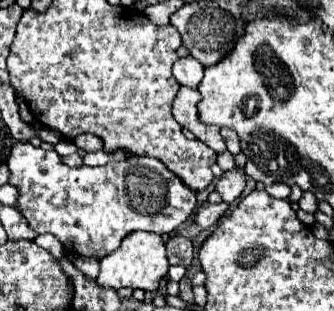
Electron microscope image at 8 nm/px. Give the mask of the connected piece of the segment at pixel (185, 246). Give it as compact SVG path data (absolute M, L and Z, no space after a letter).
M174 235L168 243L166 243L166 251L168 251L168 261L170 265L182 265L182 267L190 267L192 261L192 241L184 235Z

